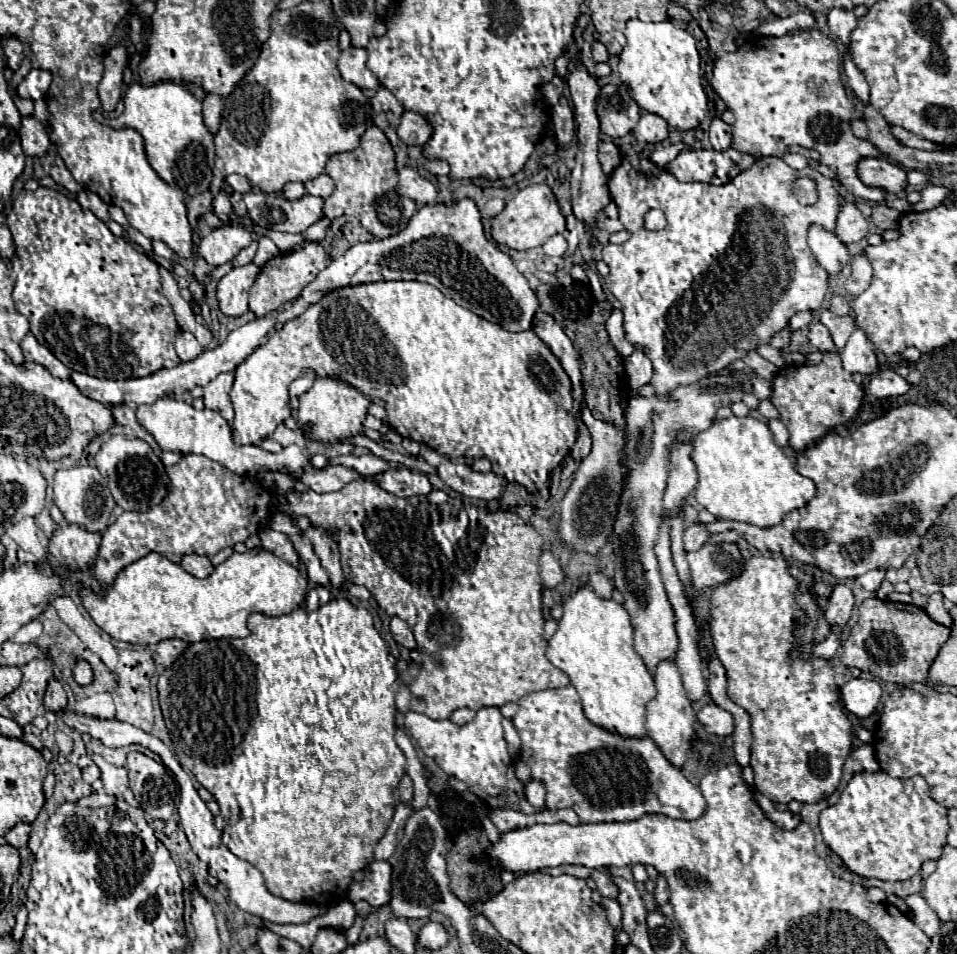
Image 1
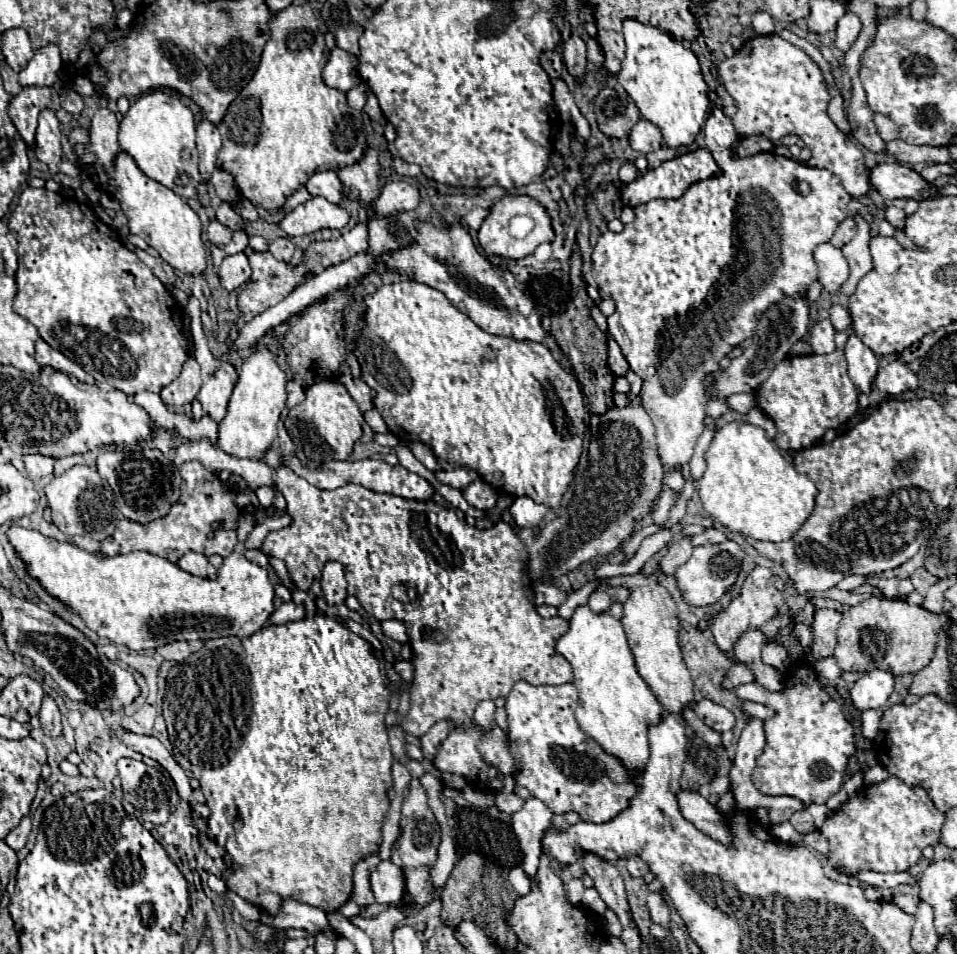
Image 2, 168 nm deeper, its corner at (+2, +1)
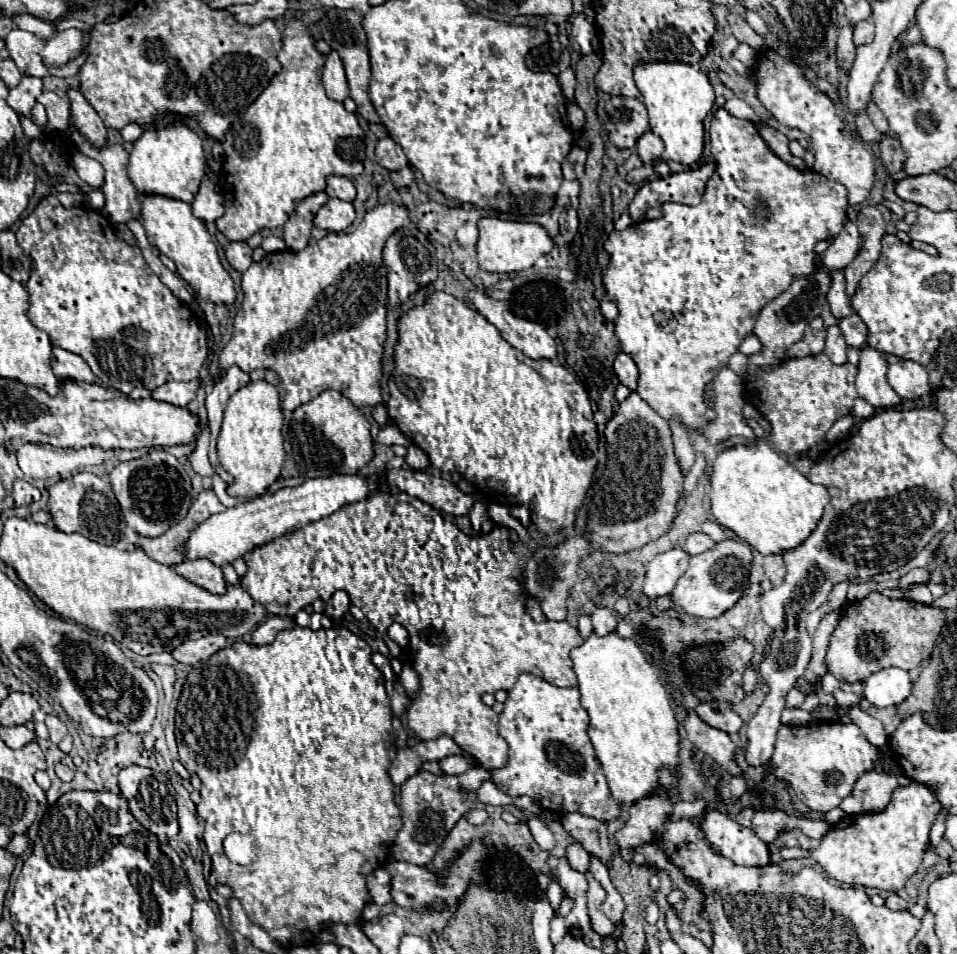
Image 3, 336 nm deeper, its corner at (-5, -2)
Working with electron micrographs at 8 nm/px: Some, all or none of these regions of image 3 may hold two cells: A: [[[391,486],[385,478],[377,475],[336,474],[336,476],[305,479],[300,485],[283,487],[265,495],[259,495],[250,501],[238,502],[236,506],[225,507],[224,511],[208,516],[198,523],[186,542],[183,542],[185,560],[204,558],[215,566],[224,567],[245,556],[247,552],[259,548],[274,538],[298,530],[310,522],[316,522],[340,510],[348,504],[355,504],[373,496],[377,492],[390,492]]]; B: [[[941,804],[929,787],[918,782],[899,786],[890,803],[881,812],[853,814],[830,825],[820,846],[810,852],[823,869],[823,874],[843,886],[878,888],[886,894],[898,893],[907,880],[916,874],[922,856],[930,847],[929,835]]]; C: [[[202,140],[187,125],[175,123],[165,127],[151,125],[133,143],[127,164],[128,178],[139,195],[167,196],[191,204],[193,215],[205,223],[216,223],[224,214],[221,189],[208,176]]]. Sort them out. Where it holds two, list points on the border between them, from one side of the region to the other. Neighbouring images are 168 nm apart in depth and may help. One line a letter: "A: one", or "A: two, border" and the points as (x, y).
A: one
B: one
C: two, border (207, 173), (201, 179), (191, 203)

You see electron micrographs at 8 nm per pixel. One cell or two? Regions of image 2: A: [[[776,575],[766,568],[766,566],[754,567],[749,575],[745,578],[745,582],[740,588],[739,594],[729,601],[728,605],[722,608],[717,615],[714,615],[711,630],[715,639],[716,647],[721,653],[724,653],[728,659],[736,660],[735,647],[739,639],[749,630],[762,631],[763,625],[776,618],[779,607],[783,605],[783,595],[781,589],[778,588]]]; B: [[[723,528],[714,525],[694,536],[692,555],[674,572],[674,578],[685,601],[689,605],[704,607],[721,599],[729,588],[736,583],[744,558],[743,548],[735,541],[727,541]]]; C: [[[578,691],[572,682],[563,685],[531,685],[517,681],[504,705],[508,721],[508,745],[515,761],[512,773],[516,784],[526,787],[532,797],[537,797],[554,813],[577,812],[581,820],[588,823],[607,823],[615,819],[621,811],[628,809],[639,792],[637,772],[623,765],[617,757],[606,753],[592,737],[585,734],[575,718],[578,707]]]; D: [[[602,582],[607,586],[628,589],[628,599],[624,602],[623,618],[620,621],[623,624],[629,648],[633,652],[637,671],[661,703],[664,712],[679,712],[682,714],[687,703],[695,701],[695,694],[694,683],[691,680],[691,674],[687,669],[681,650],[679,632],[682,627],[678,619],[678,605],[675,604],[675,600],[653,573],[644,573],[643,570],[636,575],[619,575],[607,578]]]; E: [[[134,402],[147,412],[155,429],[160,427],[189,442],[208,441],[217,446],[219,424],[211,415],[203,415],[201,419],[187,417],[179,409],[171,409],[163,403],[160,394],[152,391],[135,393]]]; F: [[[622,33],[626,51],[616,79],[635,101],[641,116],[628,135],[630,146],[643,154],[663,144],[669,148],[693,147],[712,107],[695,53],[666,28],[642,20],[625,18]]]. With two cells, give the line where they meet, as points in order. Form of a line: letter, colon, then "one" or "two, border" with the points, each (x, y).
A: one
B: two, border (726, 541), (710, 544), (694, 546)
C: one
D: one
E: one
F: two, border (641, 117), (650, 120), (659, 129), (664, 143)

